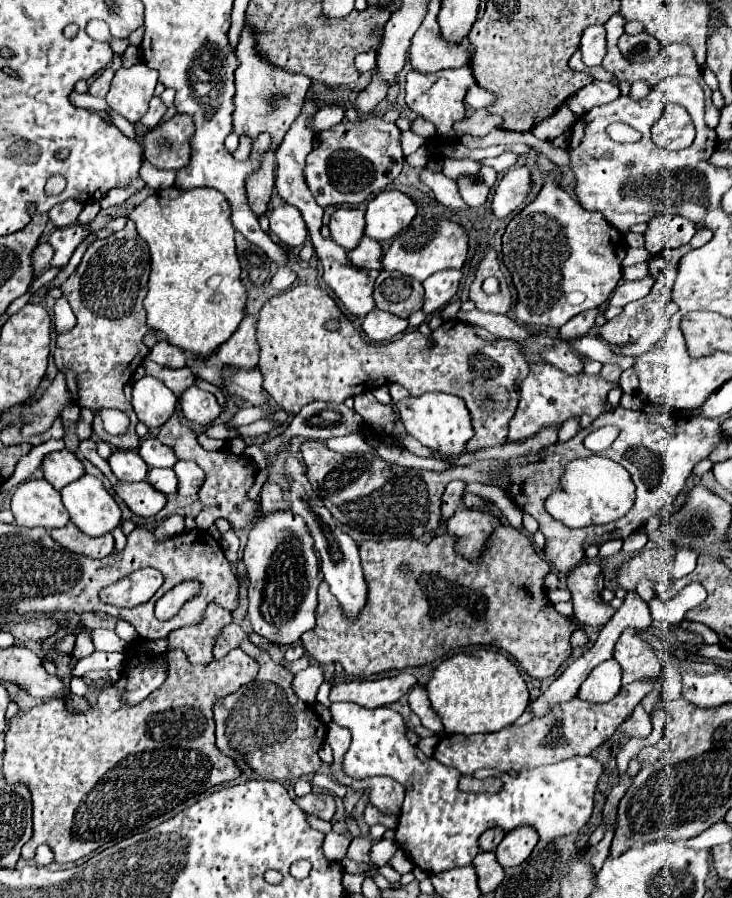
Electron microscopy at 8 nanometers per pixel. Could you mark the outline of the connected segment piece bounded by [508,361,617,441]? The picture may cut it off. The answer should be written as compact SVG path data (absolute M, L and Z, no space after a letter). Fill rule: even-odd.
M545 361L533 363L529 377L519 385L521 401L519 401L517 411L509 422L508 439L510 441L527 439L549 425L559 427L565 419L575 417L575 415L583 415L583 413L587 413L591 417L601 415L603 401L607 399L607 393L615 385L617 383L609 383L609 381L601 379L601 375L589 377L589 375L581 373L577 377L569 377L567 373L553 367L551 363L545 363ZM523 427L527 427L527 431Z

